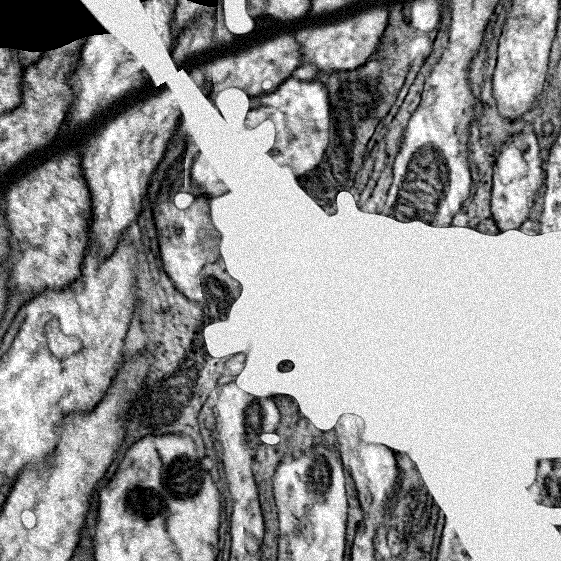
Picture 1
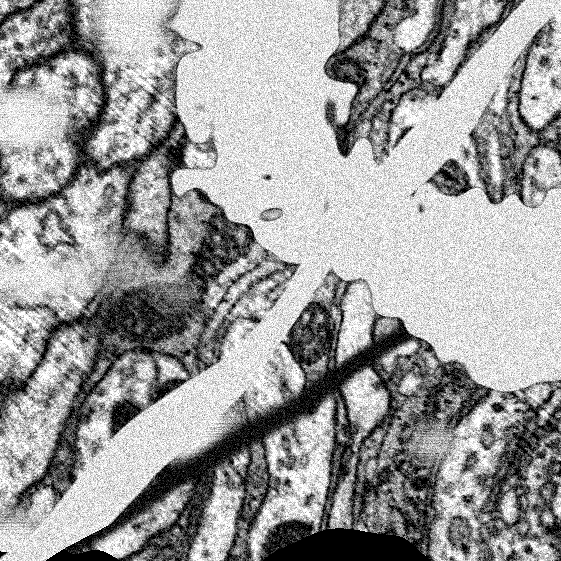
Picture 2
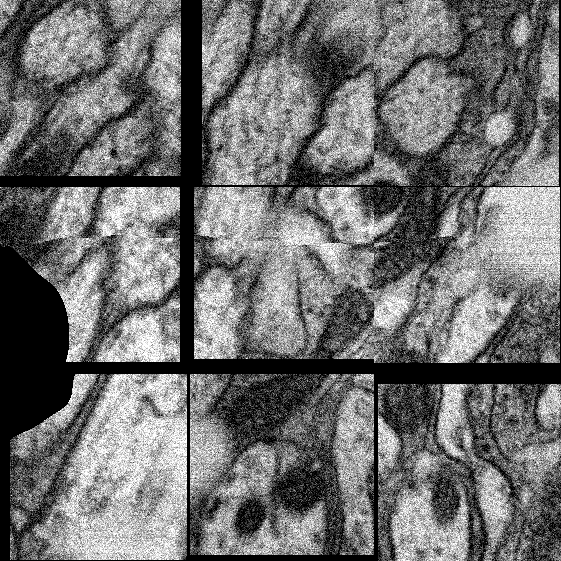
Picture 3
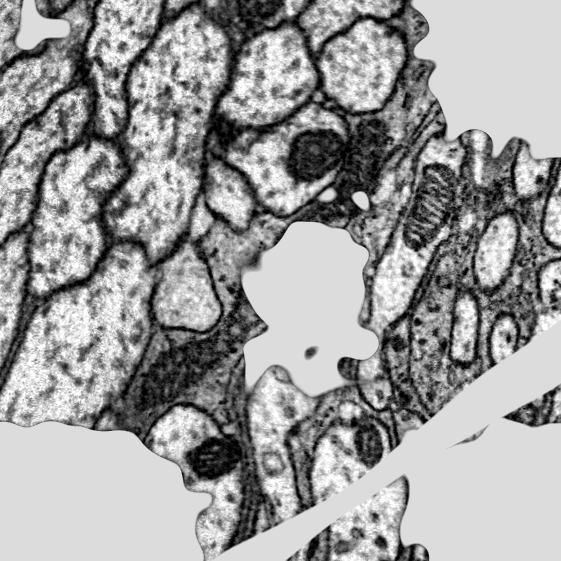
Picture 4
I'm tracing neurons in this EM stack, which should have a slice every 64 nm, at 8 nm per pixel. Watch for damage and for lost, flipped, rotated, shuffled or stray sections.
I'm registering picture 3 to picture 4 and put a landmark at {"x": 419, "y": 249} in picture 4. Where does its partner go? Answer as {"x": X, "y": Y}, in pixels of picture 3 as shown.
{"x": 505, "y": 290}

